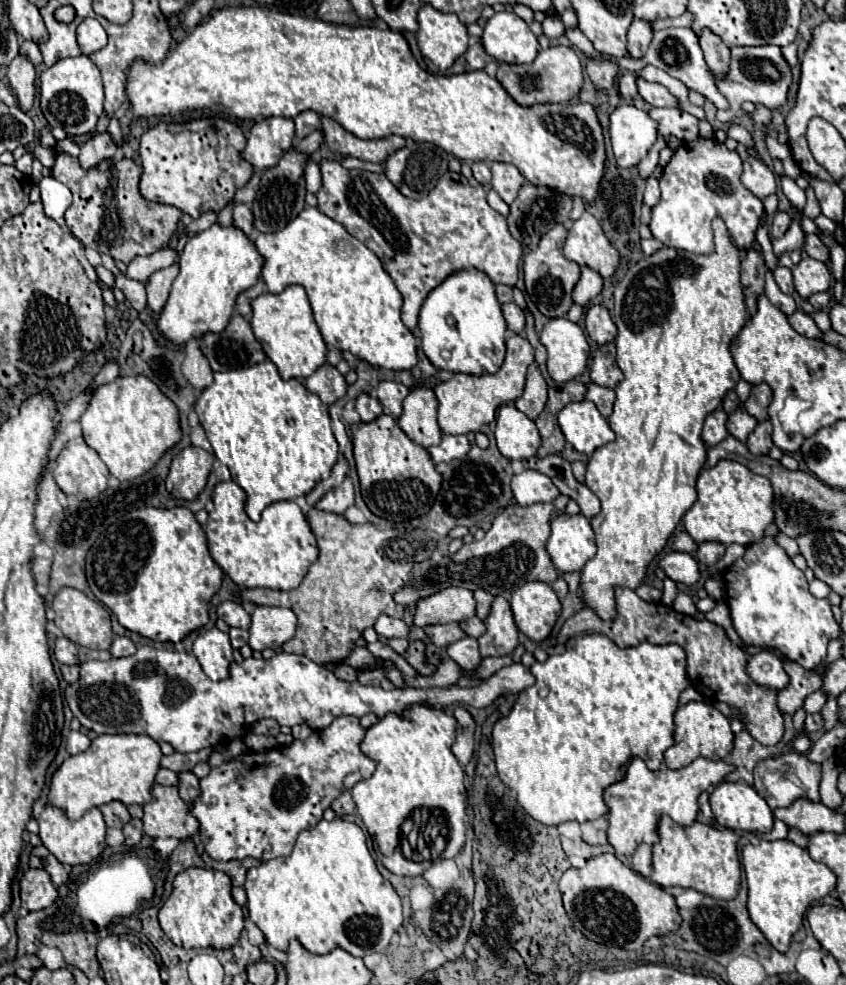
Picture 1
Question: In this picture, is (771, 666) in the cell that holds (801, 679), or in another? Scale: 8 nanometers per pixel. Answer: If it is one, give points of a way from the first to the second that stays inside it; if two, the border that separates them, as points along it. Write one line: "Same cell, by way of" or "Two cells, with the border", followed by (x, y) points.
Two cells, with the border (763, 648), (779, 657), (786, 674), (789, 676), (788, 686), (783, 690), (777, 691)

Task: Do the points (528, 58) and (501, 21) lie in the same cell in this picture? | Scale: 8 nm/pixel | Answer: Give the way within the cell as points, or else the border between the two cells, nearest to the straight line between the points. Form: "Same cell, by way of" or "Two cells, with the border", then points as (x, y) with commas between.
Same cell, by way of (499, 35)

